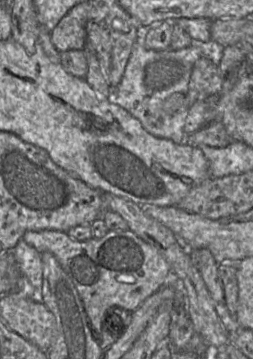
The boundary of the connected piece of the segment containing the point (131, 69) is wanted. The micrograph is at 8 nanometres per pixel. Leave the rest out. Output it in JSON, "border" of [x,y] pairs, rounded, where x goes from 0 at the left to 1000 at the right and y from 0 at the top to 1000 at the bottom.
{"border":[[[704,50],[704,53],[668,56],[668,58],[676,58],[680,67],[696,67],[696,70],[708,70],[711,75],[719,75],[751,97],[751,103],[763,109],[767,117],[751,128],[708,136],[708,139],[684,139],[676,134],[664,134],[656,139],[585,136],[573,123],[577,106],[569,106],[565,123],[549,123],[545,117],[534,117],[522,131],[522,142],[518,142],[514,159],[506,164],[478,228],[470,231],[470,237],[458,245],[447,245],[451,256],[431,253],[431,270],[435,270],[439,284],[451,284],[462,292],[478,295],[482,301],[498,304],[514,318],[522,318],[534,329],[542,329],[557,340],[561,351],[593,373],[601,373],[617,382],[628,382],[628,384],[672,387],[696,401],[723,401],[723,398],[739,398],[735,384],[743,376],[727,365],[731,331],[743,320],[747,301],[775,281],[771,270],[755,267],[755,251],[747,248],[747,226],[751,226],[751,214],[755,214],[763,184],[767,184],[771,173],[810,150],[814,131],[822,131],[826,125],[838,125],[834,92],[830,92],[830,75],[834,75],[838,56],[818,53],[818,50]]]}

